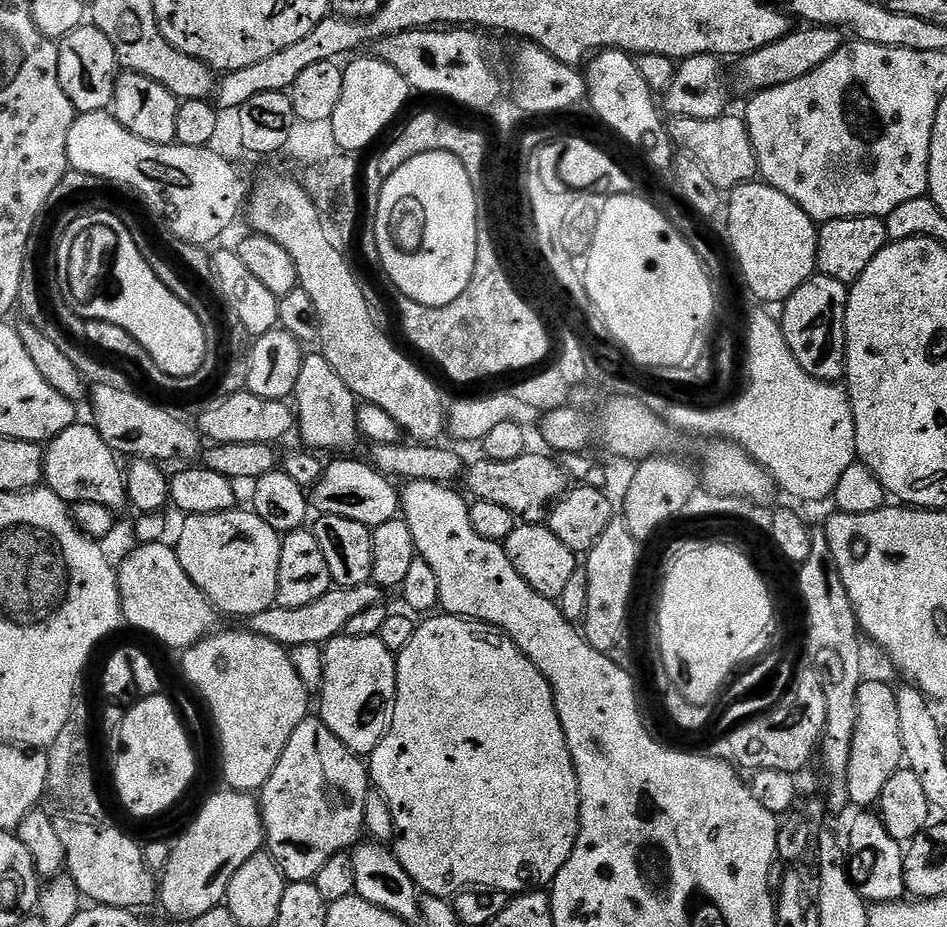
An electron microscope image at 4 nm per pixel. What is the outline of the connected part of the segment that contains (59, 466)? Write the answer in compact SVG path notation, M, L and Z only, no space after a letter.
M71 424L47 445L44 453L46 487L58 494L58 498L69 502L98 502L98 506L120 510L120 507L128 504L125 469L122 464L120 468L121 461L117 453L113 452L112 447L100 436L99 427L89 424Z

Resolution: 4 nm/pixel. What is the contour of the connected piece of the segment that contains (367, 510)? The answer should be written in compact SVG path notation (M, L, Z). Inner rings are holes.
M348 458L333 459L336 461L325 467L322 478L311 489L310 500L315 511L325 516L338 514L338 518L354 518L354 522L362 522L370 529L382 526L382 522L397 519L401 515L400 492L395 488L397 485L372 467L371 463L344 459Z

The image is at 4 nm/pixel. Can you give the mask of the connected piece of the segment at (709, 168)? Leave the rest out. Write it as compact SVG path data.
M725 114L718 118L703 120L702 118L675 117L667 125L666 132L674 143L687 155L692 156L710 174L710 182L721 190L731 190L739 184L751 184L757 179L758 169L754 146L750 142L748 125L731 114Z

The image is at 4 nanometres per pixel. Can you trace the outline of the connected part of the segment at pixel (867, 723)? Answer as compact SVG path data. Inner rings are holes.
M861 679L858 686L858 726L854 730L854 746L848 767L849 801L853 805L875 805L882 790L886 790L886 782L890 782L890 778L894 778L894 774L901 771L904 763L896 688L884 680Z

